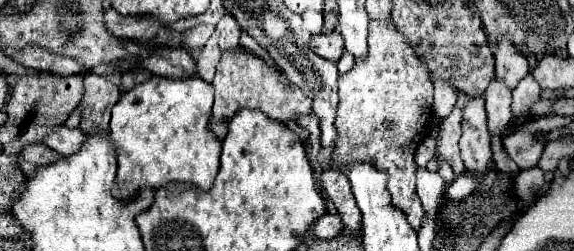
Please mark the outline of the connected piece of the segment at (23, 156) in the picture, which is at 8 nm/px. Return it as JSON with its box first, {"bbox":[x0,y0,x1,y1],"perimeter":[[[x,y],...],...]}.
{"bbox":[18,144,62,174],"perimeter":[[[26,144],[18,152],[18,164],[20,164],[20,168],[22,168],[24,174],[30,174],[30,170],[34,170],[34,166],[50,164],[50,162],[56,162],[58,158],[62,158],[62,156],[54,154],[44,144]]]}

